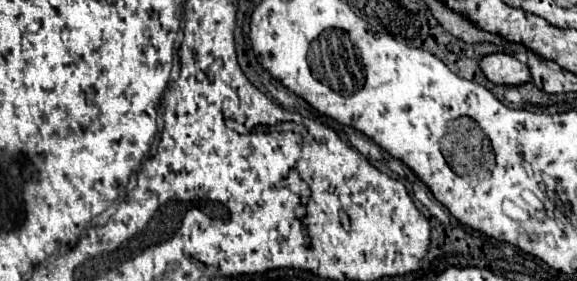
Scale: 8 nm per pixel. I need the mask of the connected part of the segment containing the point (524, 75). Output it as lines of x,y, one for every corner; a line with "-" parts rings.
489,54
479,62
483,74
495,82
505,86
519,86
531,80
531,70
509,54

